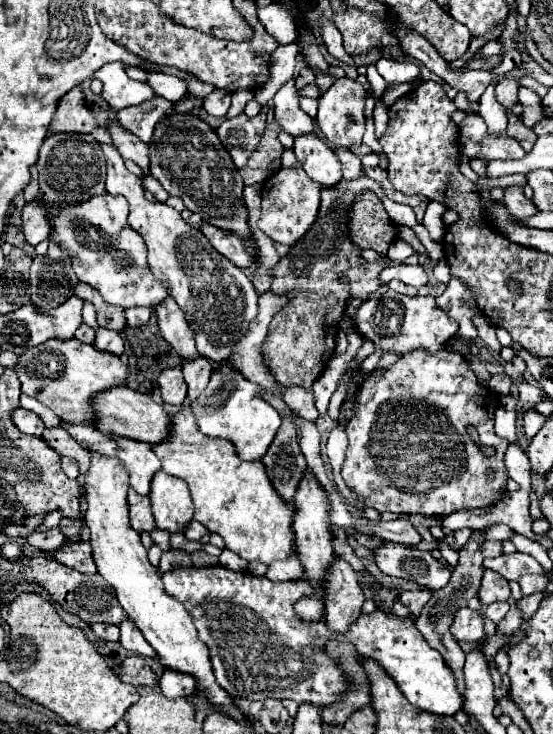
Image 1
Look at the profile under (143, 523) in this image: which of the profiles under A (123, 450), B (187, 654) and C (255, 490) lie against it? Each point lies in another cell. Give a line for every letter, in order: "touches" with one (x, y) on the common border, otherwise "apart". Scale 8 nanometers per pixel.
A: touches (138, 492)
B: touches (128, 513)
C: apart

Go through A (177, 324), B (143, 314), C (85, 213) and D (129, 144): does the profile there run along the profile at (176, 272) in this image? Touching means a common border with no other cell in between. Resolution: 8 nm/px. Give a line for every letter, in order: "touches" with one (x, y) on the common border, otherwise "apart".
A: touches (189, 325)
B: apart
C: touches (143, 241)
D: touches (118, 151)

